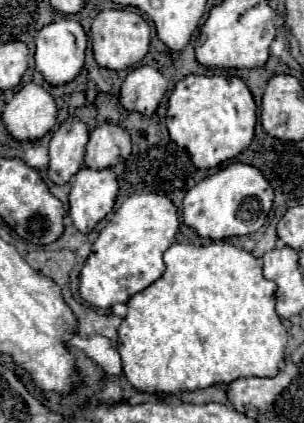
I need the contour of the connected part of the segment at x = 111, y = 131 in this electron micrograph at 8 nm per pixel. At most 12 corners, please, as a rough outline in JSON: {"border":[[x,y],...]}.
{"border":[[120,124],[92,130],[84,164],[112,168],[130,156],[132,142]]}

